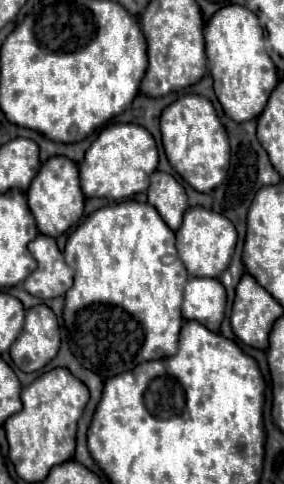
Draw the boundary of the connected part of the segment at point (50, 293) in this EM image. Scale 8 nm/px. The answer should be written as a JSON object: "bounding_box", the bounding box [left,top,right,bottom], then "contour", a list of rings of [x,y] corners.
{"bounding_box":[25,234,73,298],"contour":[[[39,234],[29,250],[37,260],[37,270],[25,278],[25,290],[39,298],[63,296],[73,284],[73,270],[65,264],[55,238]]]}

